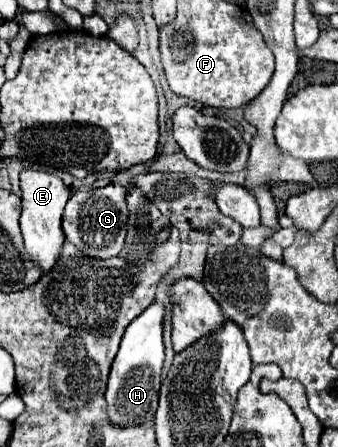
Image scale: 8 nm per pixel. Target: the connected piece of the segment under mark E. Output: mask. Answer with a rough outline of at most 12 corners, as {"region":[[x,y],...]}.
{"region":[[24,169],[20,227],[42,275],[64,243],[70,191],[54,173]]}

